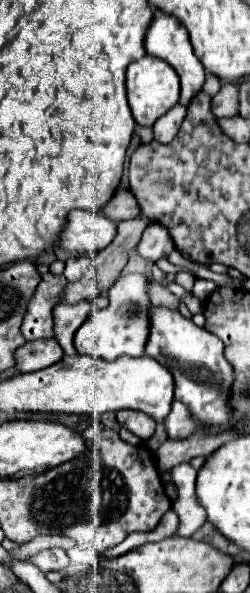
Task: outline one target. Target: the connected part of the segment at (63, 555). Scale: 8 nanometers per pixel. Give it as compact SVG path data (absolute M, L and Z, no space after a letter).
M49 548L39 552L37 556L31 558L31 562L41 568L43 572L51 572L51 570L65 570L69 566L69 556L63 548Z

